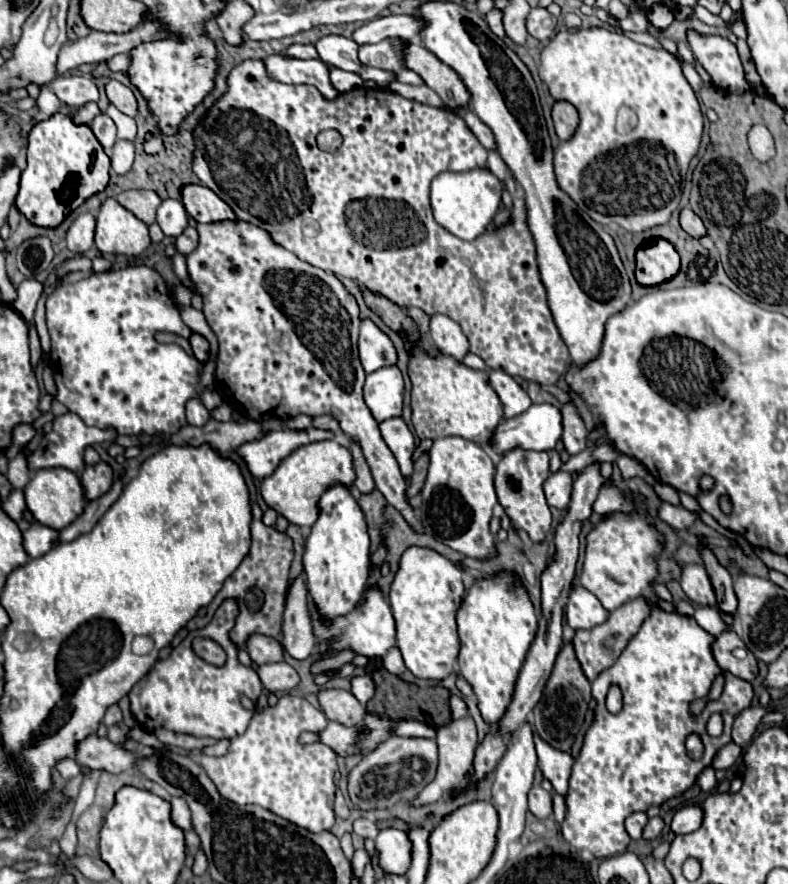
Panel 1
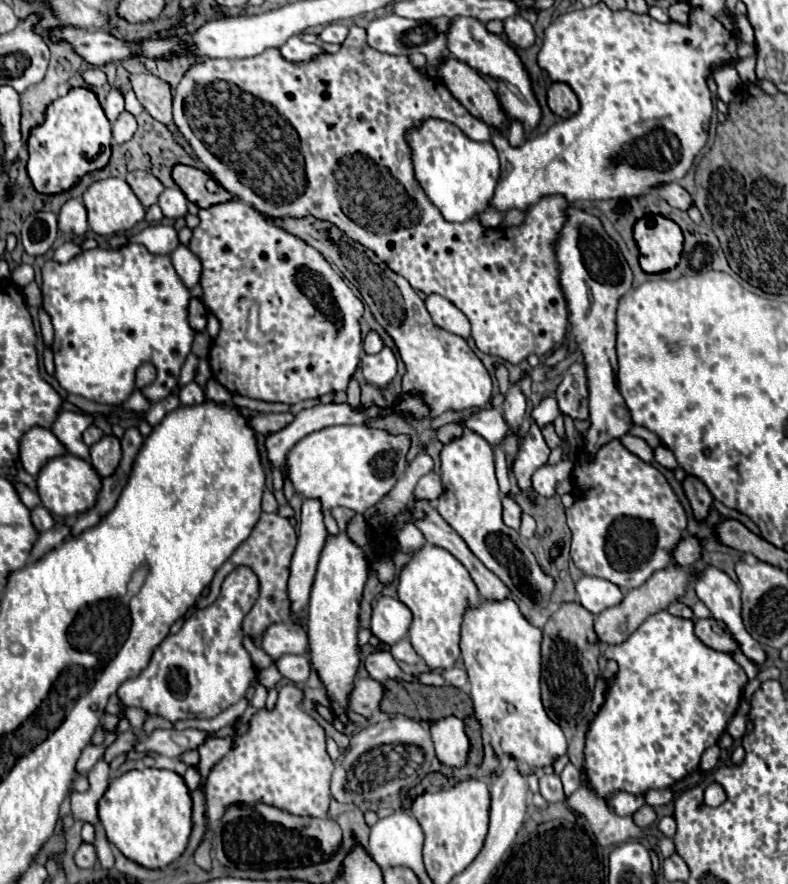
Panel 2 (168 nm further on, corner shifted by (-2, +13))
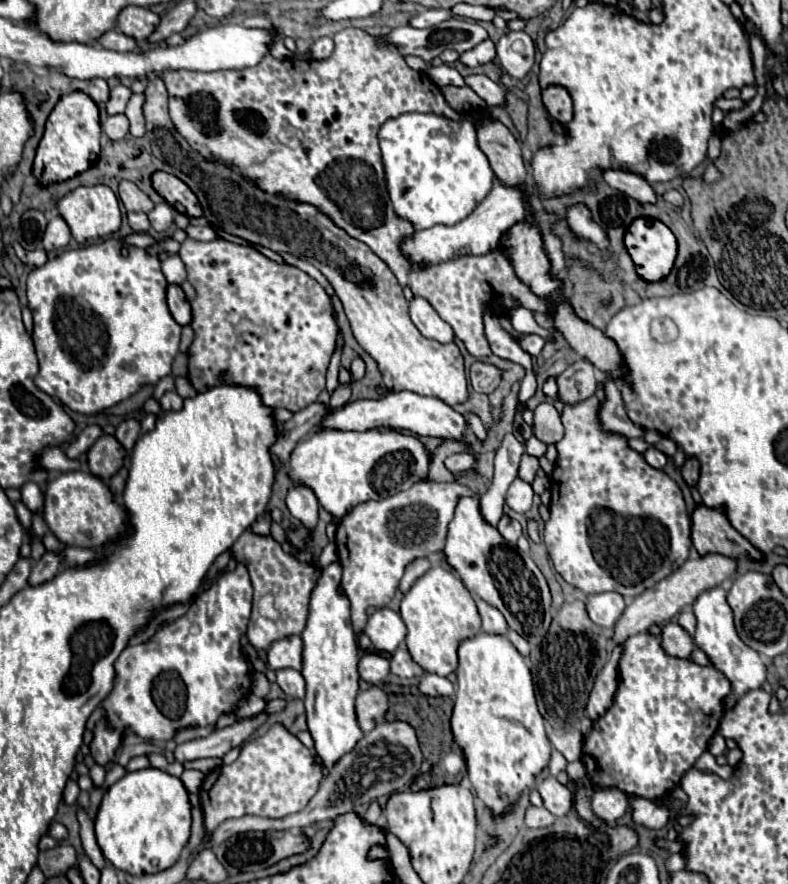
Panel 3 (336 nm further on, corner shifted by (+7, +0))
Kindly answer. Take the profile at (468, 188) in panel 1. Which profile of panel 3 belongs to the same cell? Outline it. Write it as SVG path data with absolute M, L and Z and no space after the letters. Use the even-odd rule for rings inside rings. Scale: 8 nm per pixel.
M403 114L387 120L379 130L379 146L383 154L385 178L395 212L407 218L417 230L433 228L437 224L453 226L473 212L473 208L487 196L493 182L493 170L487 156L477 146L475 124L471 120L451 122L435 114Z

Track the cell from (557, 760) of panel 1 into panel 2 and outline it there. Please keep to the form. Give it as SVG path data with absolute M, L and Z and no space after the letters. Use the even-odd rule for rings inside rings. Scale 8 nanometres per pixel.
M512 599L494 601L494 603L484 601L480 607L468 609L464 615L460 649L470 679L474 717L478 719L480 727L488 731L490 745L496 757L508 755L520 763L526 763L528 767L538 767L538 769L552 765L568 749L560 725L546 715L540 699L540 641L542 641L542 631L530 625L522 617L518 605Z

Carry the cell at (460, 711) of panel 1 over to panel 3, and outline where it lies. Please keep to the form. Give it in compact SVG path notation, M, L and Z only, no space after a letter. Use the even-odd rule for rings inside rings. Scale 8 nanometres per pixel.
M365 654L359 660L359 674L365 682L377 686L385 680L385 676L389 674L389 660L379 656L379 654Z

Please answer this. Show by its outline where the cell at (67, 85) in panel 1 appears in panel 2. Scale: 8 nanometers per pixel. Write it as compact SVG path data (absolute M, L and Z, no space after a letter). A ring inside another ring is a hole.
M90 67L88 71L84 71L84 79L86 79L86 83L90 87L100 87L100 85L106 85L108 83L104 71L98 69L98 67Z

